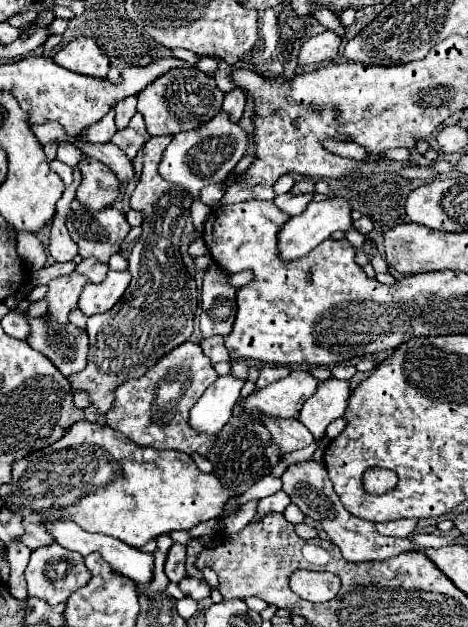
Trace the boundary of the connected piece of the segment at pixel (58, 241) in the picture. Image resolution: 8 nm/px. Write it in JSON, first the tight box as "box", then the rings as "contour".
{"box":[48,168,80,262],"contour":[[[74,168],[74,182],[70,186],[66,186],[62,198],[58,200],[58,212],[52,220],[50,226],[50,246],[48,246],[48,254],[56,260],[56,262],[70,262],[76,254],[78,254],[78,246],[72,242],[72,238],[68,236],[68,230],[64,226],[66,216],[70,214],[70,202],[76,196],[76,188],[80,184],[80,170]]]}

